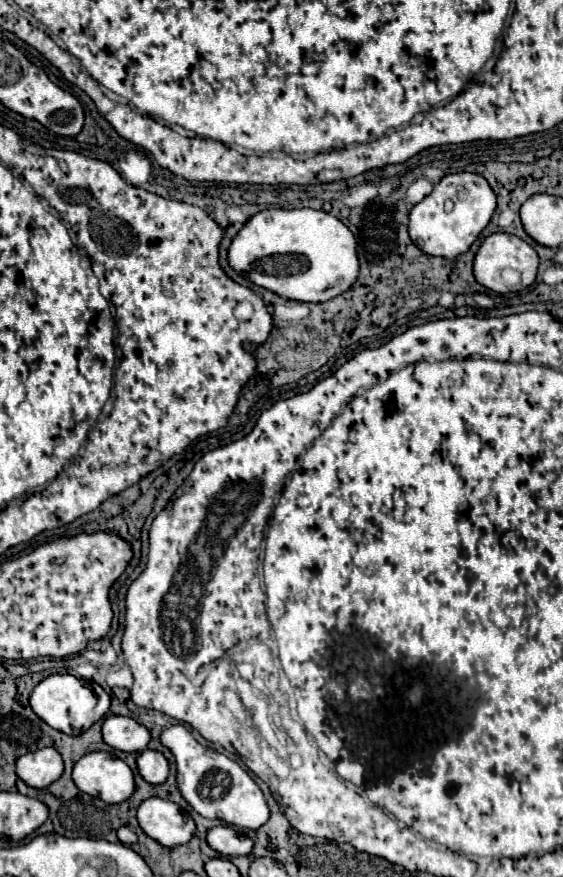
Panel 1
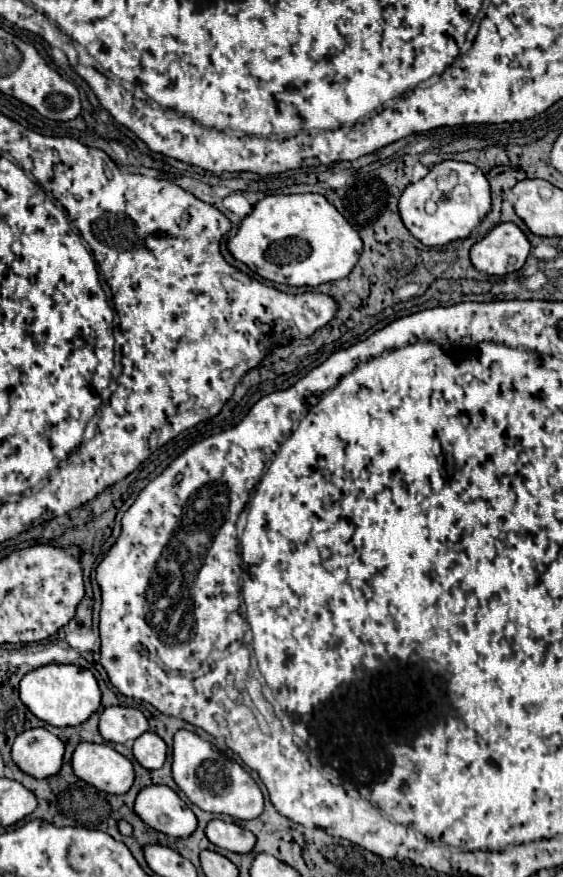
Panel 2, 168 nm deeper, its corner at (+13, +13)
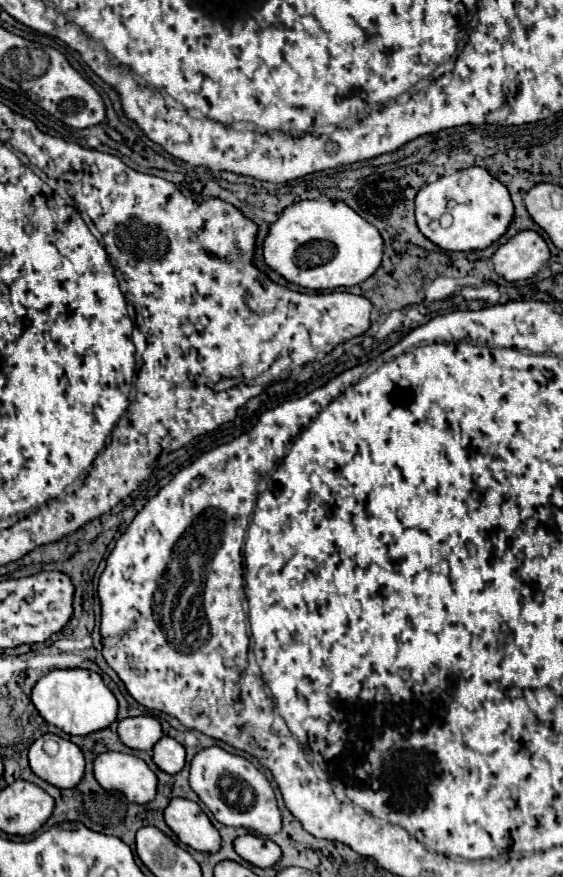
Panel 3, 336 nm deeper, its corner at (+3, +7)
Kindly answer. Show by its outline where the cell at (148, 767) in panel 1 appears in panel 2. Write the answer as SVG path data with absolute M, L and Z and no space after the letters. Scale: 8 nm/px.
M145 732L135 740L133 754L143 768L157 770L157 768L163 768L167 760L167 744L155 732Z

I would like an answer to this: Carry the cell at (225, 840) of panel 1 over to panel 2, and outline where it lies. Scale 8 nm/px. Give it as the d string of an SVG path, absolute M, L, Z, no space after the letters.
M211 820L207 824L205 834L215 846L229 850L229 852L237 852L237 854L251 852L257 842L253 832L241 828L233 822L223 822L223 820Z

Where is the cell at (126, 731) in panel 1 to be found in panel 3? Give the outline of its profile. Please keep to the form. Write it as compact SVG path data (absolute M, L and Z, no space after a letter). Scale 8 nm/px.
M131 716L121 720L117 734L121 742L133 750L151 750L163 736L161 724L153 716Z

